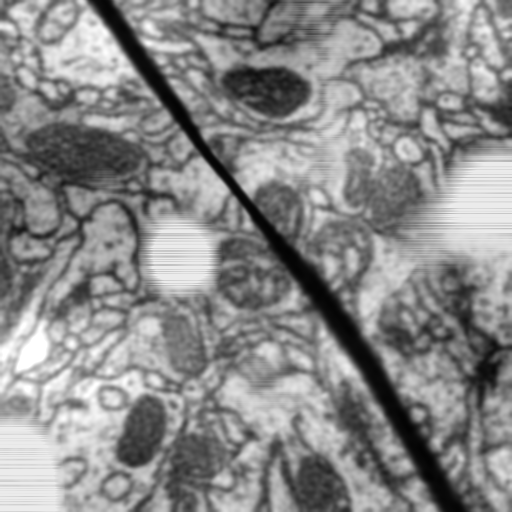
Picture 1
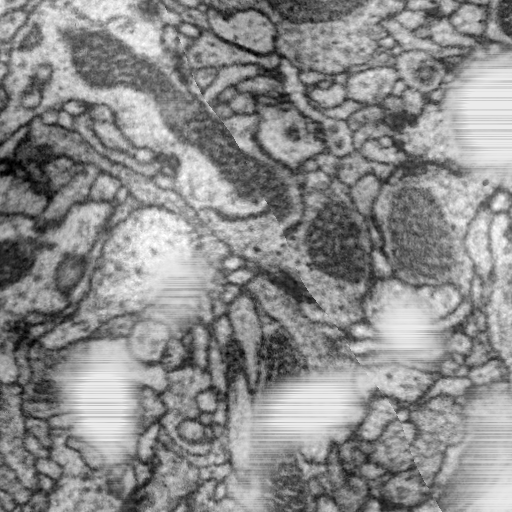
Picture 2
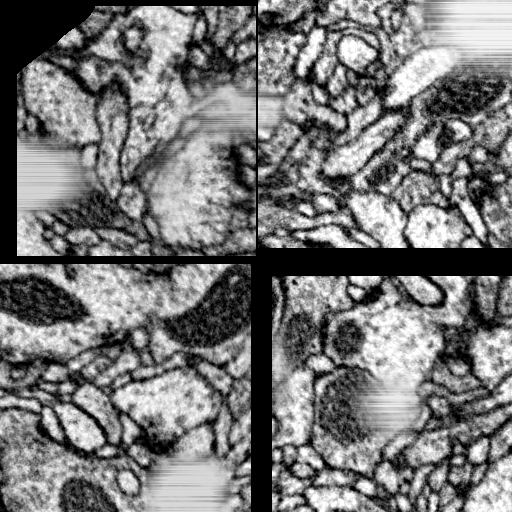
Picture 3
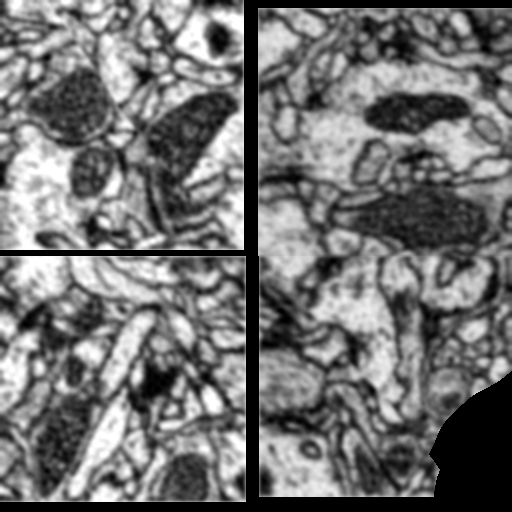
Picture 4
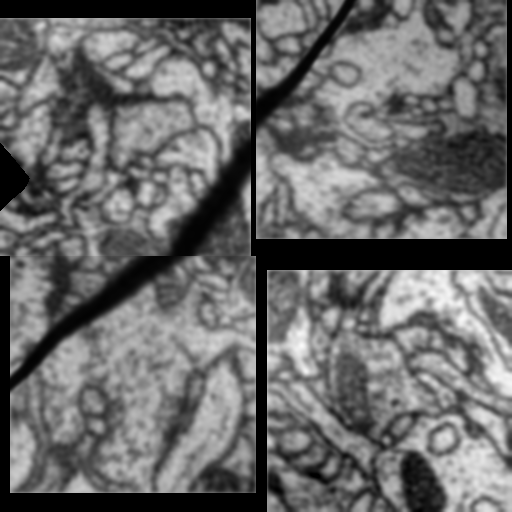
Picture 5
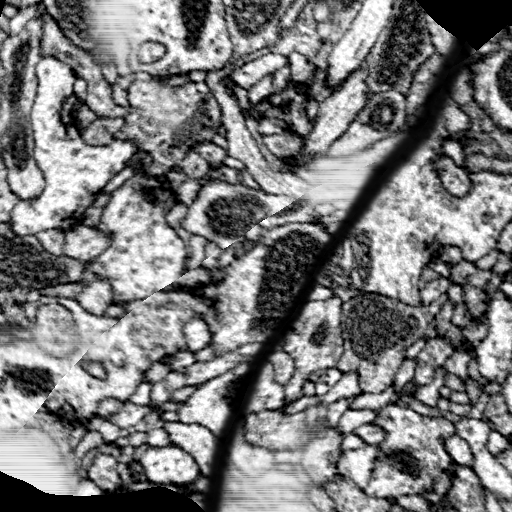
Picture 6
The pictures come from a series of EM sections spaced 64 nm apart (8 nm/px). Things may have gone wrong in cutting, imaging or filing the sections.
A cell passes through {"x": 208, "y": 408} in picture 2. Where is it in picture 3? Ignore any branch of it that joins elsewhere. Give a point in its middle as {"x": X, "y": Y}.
{"x": 338, "y": 81}

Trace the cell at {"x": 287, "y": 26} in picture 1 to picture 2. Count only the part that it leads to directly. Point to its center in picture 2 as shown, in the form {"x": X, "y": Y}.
{"x": 208, "y": 50}

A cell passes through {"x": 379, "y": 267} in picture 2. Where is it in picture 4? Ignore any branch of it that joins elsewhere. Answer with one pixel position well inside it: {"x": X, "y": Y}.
{"x": 118, "y": 141}

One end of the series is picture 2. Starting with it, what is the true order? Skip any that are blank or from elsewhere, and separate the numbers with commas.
2, 3, 4, 6, 5, 1

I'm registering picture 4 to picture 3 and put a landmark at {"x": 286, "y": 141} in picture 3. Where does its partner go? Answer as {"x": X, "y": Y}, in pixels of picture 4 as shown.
{"x": 199, "y": 319}

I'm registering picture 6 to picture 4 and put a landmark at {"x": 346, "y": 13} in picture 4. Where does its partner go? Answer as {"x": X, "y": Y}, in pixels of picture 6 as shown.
{"x": 140, "y": 449}

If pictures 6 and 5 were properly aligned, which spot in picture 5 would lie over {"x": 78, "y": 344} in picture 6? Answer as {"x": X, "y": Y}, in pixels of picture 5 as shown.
{"x": 345, "y": 116}

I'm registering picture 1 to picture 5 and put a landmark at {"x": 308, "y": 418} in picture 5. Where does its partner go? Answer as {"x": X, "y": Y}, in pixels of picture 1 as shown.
{"x": 231, "y": 362}

